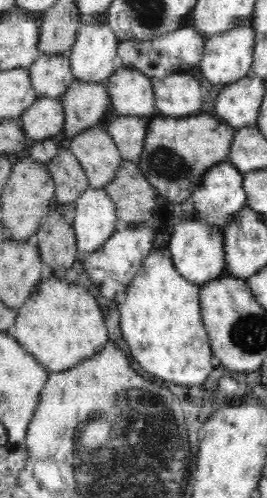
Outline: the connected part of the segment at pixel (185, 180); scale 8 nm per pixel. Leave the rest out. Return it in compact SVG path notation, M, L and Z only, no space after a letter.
M199 112L185 118L173 118L156 114L148 119L148 127L145 135L144 147L138 166L142 174L152 184L157 195L165 197L169 203L178 204L186 201L192 195L194 188L201 182L204 173L213 165L226 160L230 153L230 145L234 139L236 129L222 122L218 116L208 112Z

